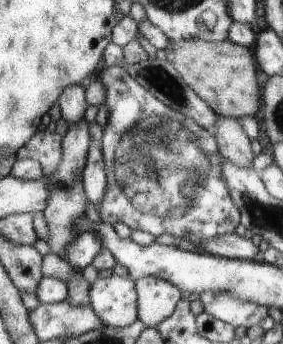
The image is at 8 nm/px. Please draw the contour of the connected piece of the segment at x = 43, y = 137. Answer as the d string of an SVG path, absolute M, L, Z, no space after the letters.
M41 128L24 147L20 147L20 151L16 151L16 156L17 159L32 158L38 161L46 174L52 175L64 159L64 135L60 135L56 130L45 131Z

